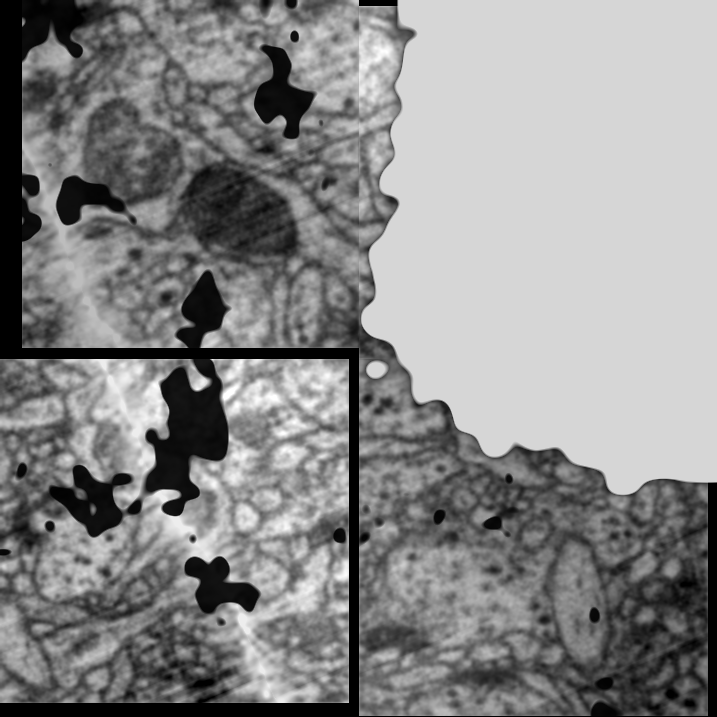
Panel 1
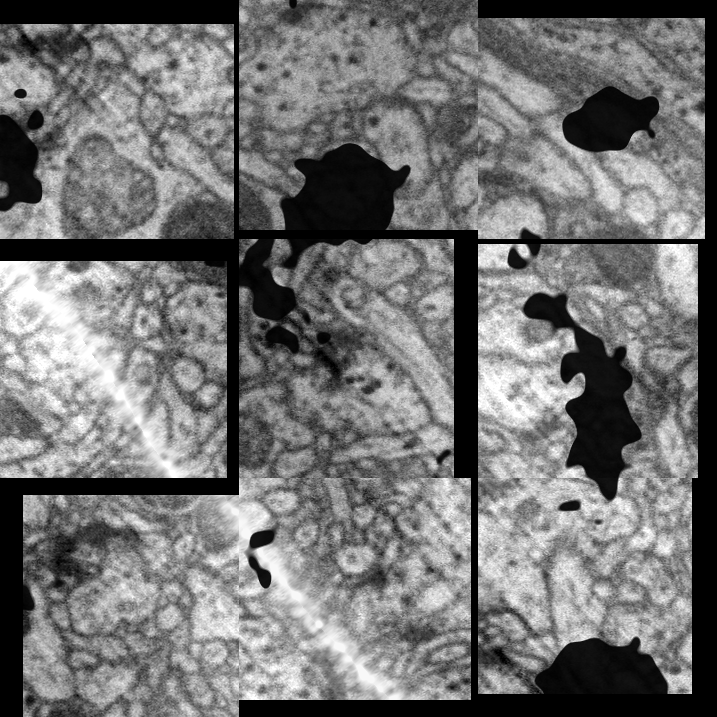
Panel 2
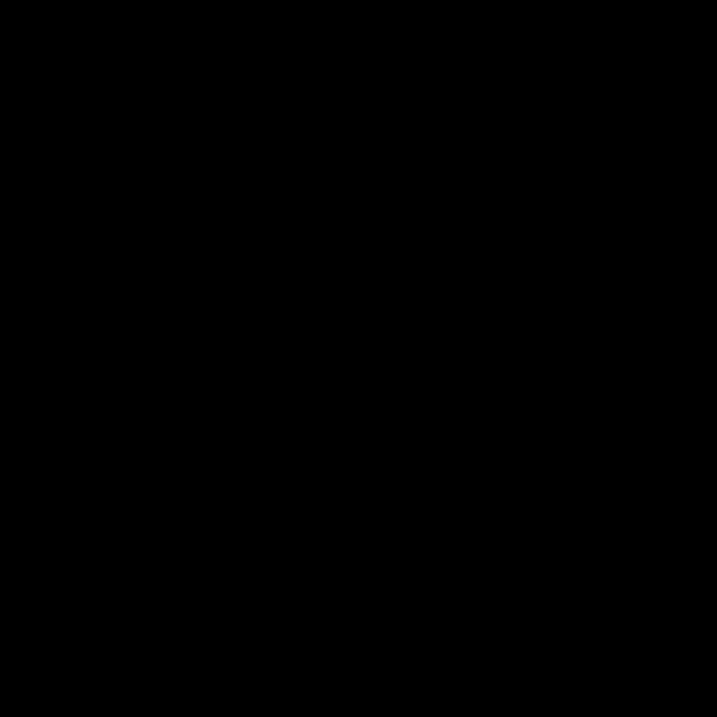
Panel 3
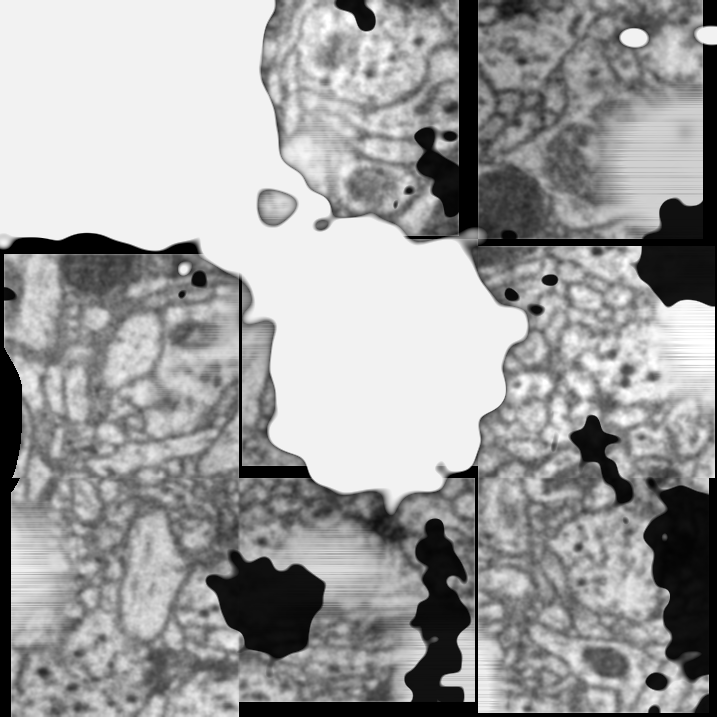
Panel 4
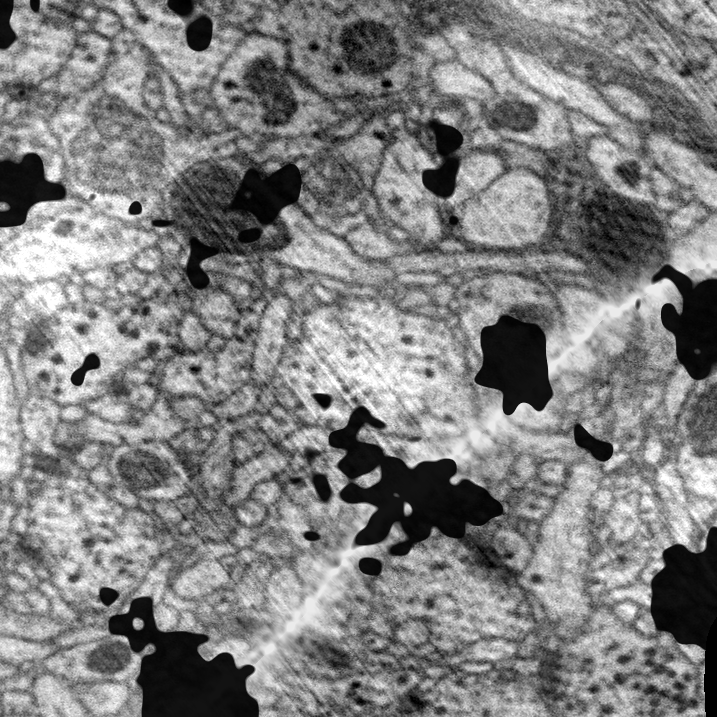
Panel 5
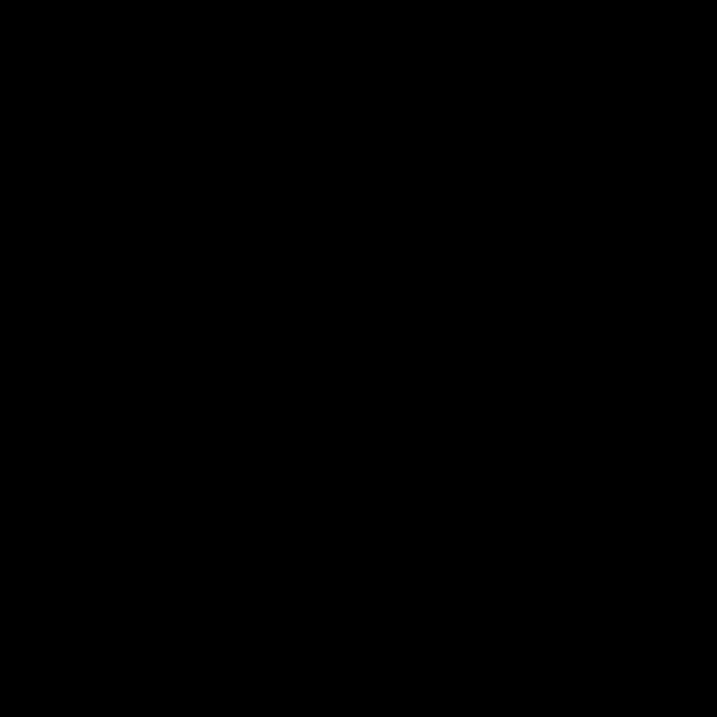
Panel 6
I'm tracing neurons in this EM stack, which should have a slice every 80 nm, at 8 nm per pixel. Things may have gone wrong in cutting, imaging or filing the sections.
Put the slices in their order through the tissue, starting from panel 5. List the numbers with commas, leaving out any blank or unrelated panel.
5, 4, 1, 2

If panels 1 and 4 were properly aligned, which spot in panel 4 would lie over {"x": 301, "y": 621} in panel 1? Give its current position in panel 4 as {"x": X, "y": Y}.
{"x": 407, "y": 609}

